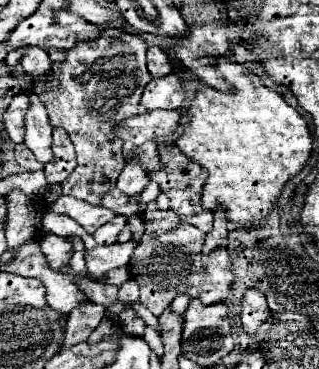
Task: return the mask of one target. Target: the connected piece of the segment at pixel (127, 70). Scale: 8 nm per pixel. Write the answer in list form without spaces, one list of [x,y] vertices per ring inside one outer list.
[[[101,27],[101,35],[93,39],[93,43],[77,43],[77,47],[65,49],[65,61],[51,63],[51,71],[33,81],[33,91],[47,107],[51,127],[65,129],[69,133],[71,143],[75,145],[77,167],[69,175],[69,179],[61,183],[65,195],[73,195],[97,205],[101,199],[101,193],[105,193],[116,185],[119,173],[125,167],[125,159],[121,155],[123,143],[113,135],[113,125],[119,123],[119,119],[139,113],[137,105],[141,99],[141,91],[151,79],[147,71],[147,63],[145,63],[145,51],[149,43],[151,39],[147,35],[127,33],[117,27]]]

